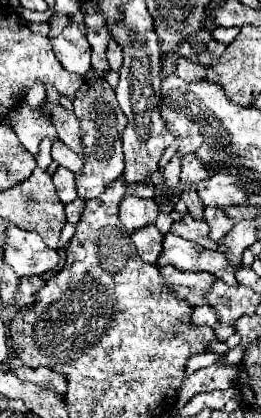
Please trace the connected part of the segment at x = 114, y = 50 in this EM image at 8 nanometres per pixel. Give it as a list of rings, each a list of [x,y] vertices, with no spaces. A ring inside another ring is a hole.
[[[111,41],[111,43],[107,45],[107,59],[109,59],[111,69],[113,69],[113,71],[119,71],[119,67],[121,67],[121,63],[123,63],[123,53],[121,53],[121,47],[119,47],[115,41]]]

